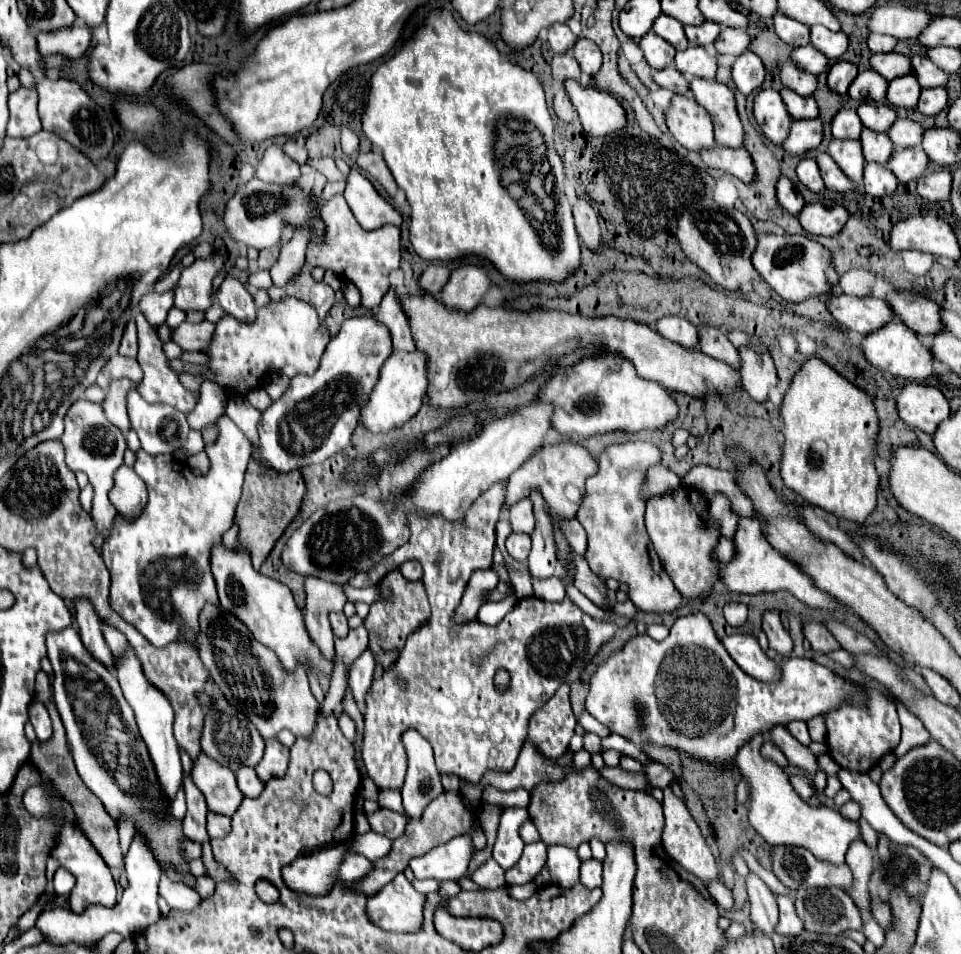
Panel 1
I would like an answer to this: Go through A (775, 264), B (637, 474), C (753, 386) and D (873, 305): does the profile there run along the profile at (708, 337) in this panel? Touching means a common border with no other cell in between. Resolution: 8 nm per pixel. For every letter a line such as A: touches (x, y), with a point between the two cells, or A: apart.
A: apart
B: apart
C: touches (740, 359)
D: apart

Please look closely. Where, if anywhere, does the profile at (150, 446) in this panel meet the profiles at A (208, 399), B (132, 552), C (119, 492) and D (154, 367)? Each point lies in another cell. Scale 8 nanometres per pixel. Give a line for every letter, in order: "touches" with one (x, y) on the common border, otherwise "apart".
A: touches (188, 422)
B: touches (155, 455)
C: apart
D: touches (159, 403)

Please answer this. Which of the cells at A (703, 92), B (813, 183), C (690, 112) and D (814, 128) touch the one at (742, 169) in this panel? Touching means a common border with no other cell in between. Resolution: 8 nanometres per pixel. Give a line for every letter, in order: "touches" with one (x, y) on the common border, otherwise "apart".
A: touches (729, 146)
B: apart
C: touches (707, 148)
D: apart

